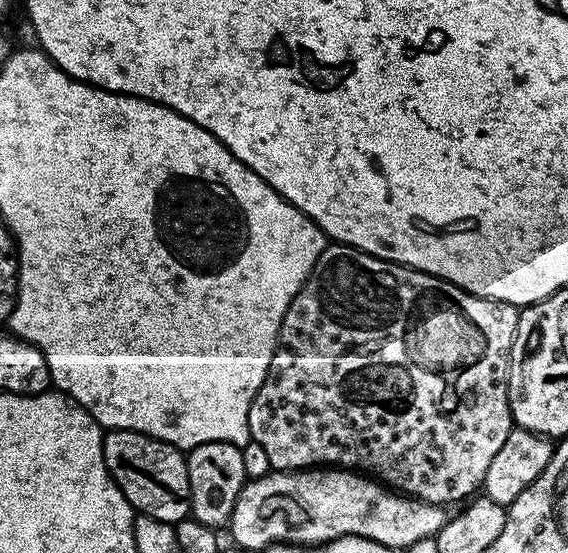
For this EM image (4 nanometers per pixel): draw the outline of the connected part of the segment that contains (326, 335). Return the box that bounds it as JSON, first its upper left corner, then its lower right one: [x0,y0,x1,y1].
[247,244,520,507]

